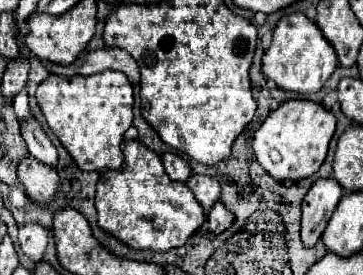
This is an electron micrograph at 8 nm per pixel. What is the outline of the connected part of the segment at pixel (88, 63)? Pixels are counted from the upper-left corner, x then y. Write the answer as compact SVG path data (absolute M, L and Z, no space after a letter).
M94 49L84 53L82 57L78 57L72 65L60 65L60 63L46 63L46 69L50 73L56 75L92 75L92 73L100 73L106 69L114 69L114 71L122 71L130 81L138 81L140 79L140 71L136 67L136 61L128 55L128 51L124 49Z

